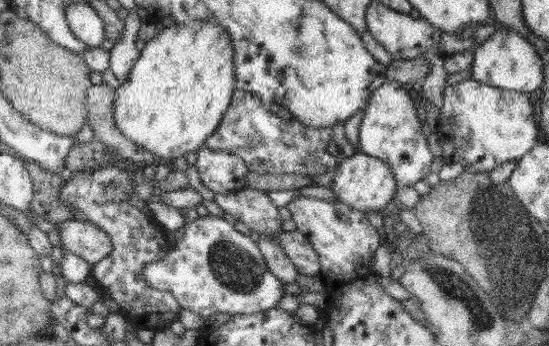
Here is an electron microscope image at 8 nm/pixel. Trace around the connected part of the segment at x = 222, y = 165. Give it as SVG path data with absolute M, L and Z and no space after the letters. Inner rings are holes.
M205 145L196 153L196 166L205 187L215 193L243 188L245 174L249 171L238 155L224 149L209 149Z

